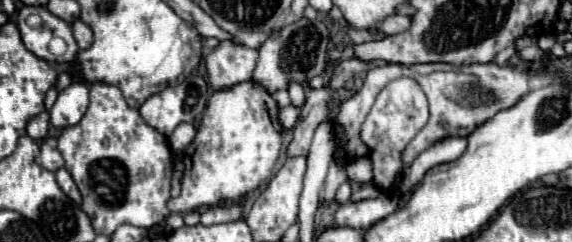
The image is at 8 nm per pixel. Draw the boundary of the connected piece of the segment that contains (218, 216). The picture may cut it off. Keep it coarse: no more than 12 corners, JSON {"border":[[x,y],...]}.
{"border":[[243,205],[211,207],[201,213],[203,225],[241,219]]}

